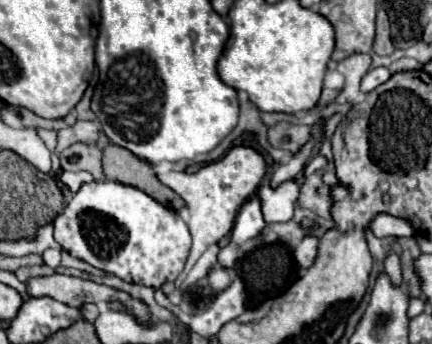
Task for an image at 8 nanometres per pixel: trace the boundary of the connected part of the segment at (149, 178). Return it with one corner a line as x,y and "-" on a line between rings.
111,143
103,149
103,173
111,181
119,181
123,185
145,191
149,197
163,205
169,205
169,197
179,197
155,177
153,167
141,163
141,159
137,159
131,151
125,151
123,147

